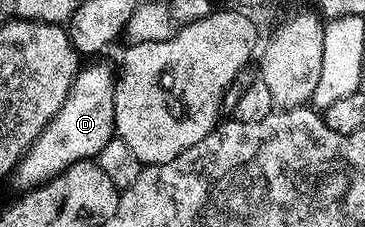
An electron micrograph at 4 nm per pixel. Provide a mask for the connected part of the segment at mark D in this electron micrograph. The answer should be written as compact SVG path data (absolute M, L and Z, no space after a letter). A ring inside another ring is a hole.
M89 62L86 64L89 64L80 69L78 71L77 77L73 80L73 88L69 92L68 98L65 99L65 102L63 106L61 107L61 110L59 114L55 116L55 118L52 119L52 122L46 126L43 134L39 136L36 142L33 143L32 147L29 148L29 151L25 153L25 159L23 161L23 169L25 168L25 172L27 175L32 176L35 182L44 182L46 180L53 179L54 176L58 176L60 172L63 170L67 170L69 167L71 167L72 164L77 164L81 160L93 160L96 156L101 153L103 150L103 146L107 146L107 142L111 139L114 139L115 136L115 129L113 126L113 119L115 118L115 110L113 109L113 90L115 87L115 72L113 69L113 72L111 69L108 68L105 64L93 64L97 62Z

